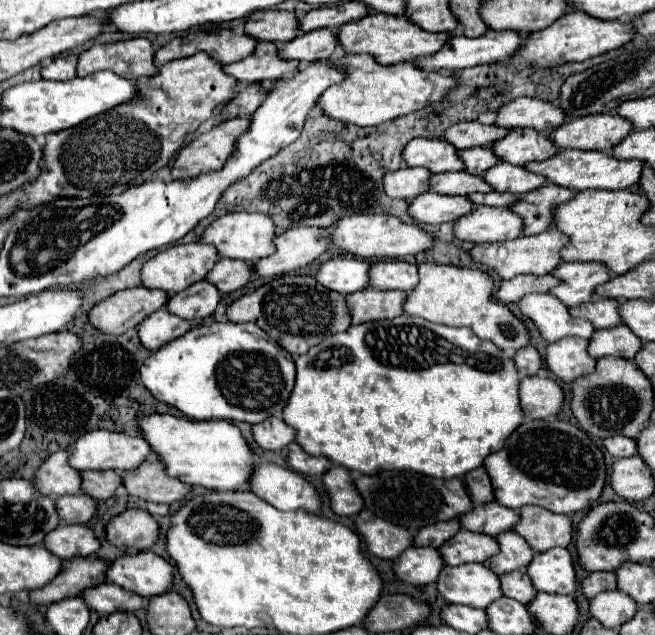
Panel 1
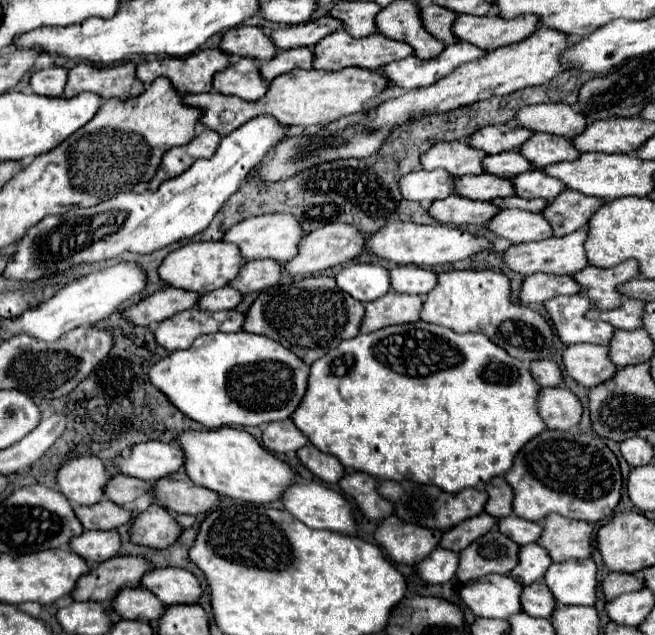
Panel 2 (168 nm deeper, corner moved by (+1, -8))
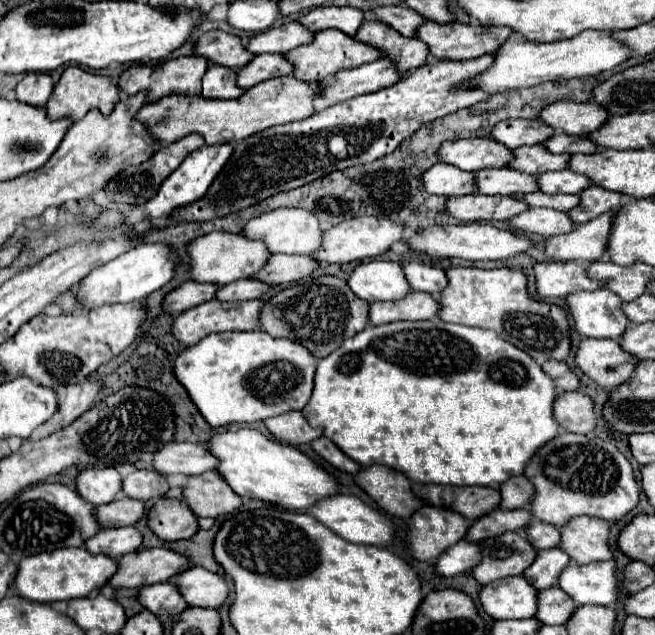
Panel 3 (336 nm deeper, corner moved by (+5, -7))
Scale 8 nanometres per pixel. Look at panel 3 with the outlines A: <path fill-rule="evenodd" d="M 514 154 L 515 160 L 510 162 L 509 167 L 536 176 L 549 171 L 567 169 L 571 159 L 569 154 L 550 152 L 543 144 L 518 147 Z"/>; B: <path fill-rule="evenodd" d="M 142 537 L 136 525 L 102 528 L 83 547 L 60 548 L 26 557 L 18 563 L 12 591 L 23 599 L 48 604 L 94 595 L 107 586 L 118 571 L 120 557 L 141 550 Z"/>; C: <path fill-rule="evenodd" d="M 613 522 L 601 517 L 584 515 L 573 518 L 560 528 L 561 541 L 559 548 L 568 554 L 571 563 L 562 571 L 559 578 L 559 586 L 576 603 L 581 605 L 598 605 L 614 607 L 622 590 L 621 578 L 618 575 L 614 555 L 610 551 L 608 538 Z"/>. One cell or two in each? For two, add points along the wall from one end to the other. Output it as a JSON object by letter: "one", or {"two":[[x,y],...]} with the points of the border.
{"A":"one","B":{"two":[[84,547],[92,553],[107,554],[117,560]]},"C":{"two":[[612,560],[592,561],[588,564],[571,562]]}}

